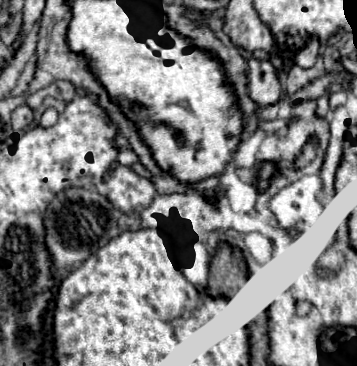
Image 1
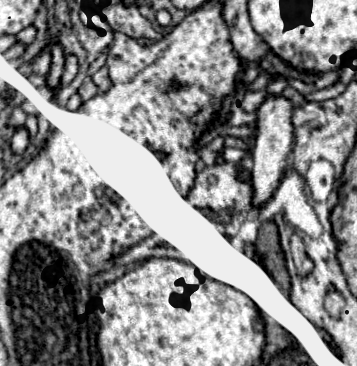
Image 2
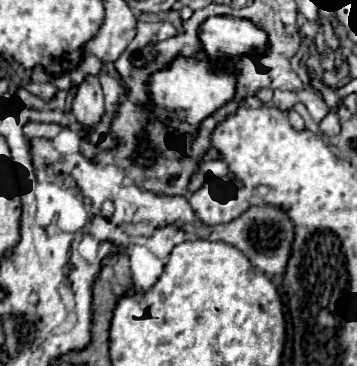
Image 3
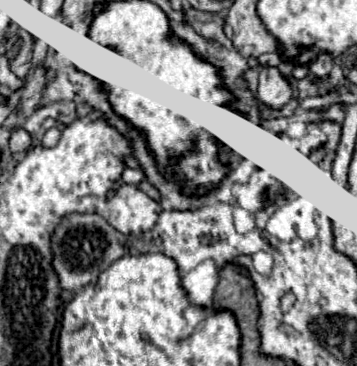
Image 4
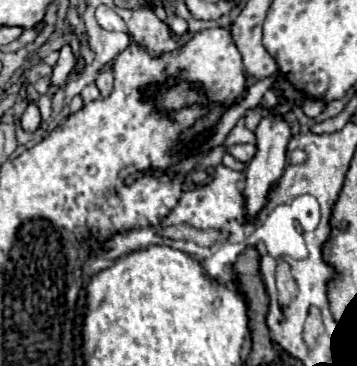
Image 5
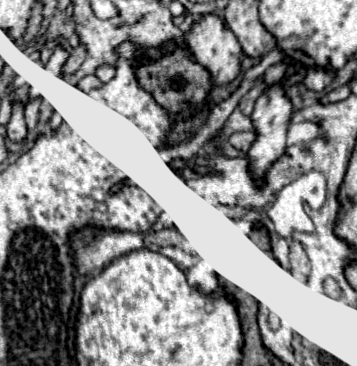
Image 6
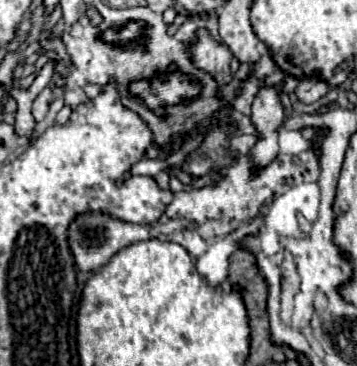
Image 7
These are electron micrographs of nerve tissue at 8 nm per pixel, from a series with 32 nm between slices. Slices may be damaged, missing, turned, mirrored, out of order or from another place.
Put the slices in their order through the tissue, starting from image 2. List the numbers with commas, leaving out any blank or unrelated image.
2, 5, 6, 7, 3, 4, 1

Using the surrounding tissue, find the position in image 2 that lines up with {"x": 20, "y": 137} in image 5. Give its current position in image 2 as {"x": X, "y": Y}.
{"x": 10, "y": 159}

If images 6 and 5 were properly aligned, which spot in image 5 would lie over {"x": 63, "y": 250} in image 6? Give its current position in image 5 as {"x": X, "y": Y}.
{"x": 68, "y": 244}

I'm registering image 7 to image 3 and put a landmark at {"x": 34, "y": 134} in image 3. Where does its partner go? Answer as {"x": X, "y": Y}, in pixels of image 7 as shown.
{"x": 322, "y": 134}

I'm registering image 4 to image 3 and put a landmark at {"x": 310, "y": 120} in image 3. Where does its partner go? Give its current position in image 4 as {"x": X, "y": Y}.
{"x": 38, "y": 133}

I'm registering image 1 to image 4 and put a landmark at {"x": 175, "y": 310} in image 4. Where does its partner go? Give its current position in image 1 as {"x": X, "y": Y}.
{"x": 176, "y": 283}

